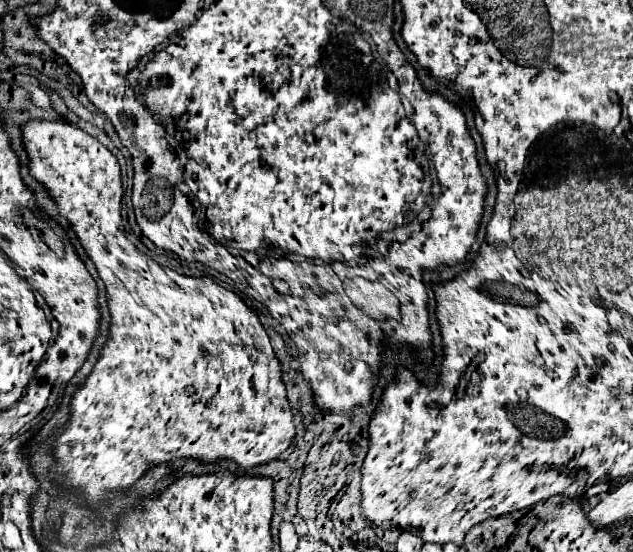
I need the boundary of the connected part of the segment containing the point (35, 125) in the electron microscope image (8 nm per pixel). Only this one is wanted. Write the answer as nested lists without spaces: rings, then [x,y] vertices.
[[[30,119],[26,123],[20,125],[22,131],[22,147],[30,159],[28,163],[28,171],[30,175],[44,185],[44,189],[48,191],[50,199],[58,205],[58,211],[64,219],[68,219],[70,229],[74,231],[76,239],[80,241],[80,245],[84,247],[84,251],[88,253],[88,257],[94,261],[96,271],[100,275],[100,279],[106,285],[106,297],[108,297],[108,309],[110,309],[110,335],[108,341],[104,343],[104,347],[100,349],[100,357],[92,369],[92,373],[78,385],[78,391],[72,395],[70,401],[70,421],[68,425],[64,425],[62,429],[54,431],[50,435],[52,441],[52,457],[54,457],[54,465],[50,467],[50,479],[56,485],[62,485],[62,489],[56,491],[56,495],[62,493],[74,493],[78,495],[88,507],[96,512],[102,512],[104,503],[108,499],[110,491],[116,489],[128,489],[132,487],[148,469],[156,467],[156,465],[164,465],[176,459],[196,459],[198,463],[222,463],[222,461],[234,461],[238,463],[238,467],[242,469],[250,469],[254,465],[262,465],[268,463],[272,459],[278,459],[280,453],[284,453],[296,437],[296,429],[292,423],[292,409],[286,397],[286,387],[282,381],[282,365],[280,359],[276,357],[272,345],[270,345],[270,337],[264,329],[264,325],[260,323],[260,317],[254,309],[250,309],[234,291],[224,289],[222,285],[214,283],[210,277],[192,277],[192,275],[180,275],[170,267],[164,267],[160,263],[156,263],[154,259],[150,259],[148,255],[140,253],[126,237],[126,233],[122,231],[122,181],[120,181],[120,165],[118,159],[112,155],[112,151],[108,147],[104,147],[96,137],[88,135],[86,131],[82,131],[78,125],[72,123],[64,123],[64,121],[40,121],[40,119]]]

